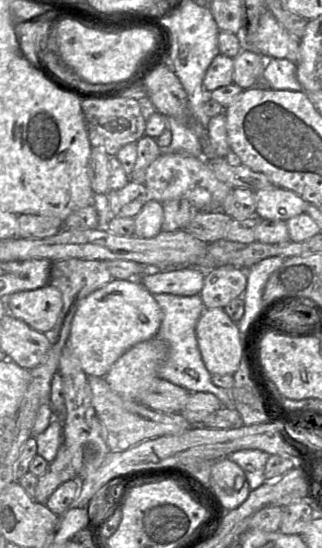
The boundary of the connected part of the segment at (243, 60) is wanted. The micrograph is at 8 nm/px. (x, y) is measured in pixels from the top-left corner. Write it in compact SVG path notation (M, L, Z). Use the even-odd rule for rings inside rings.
M243 49L240 54L234 58L233 83L244 90L251 88L258 79L262 77L263 71L267 67L267 59L274 58L263 57L251 49Z

